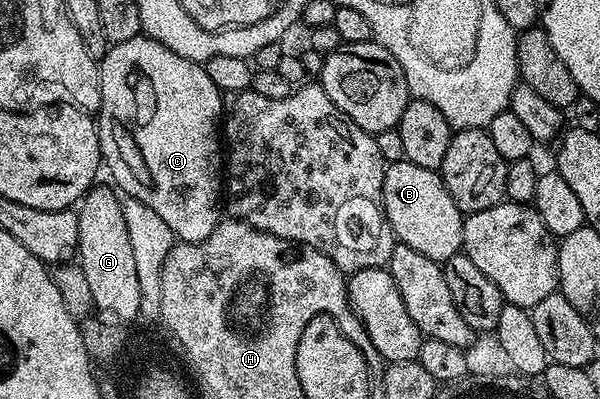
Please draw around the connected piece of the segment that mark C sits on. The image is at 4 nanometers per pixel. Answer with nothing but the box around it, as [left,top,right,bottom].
[98,34,225,244]

